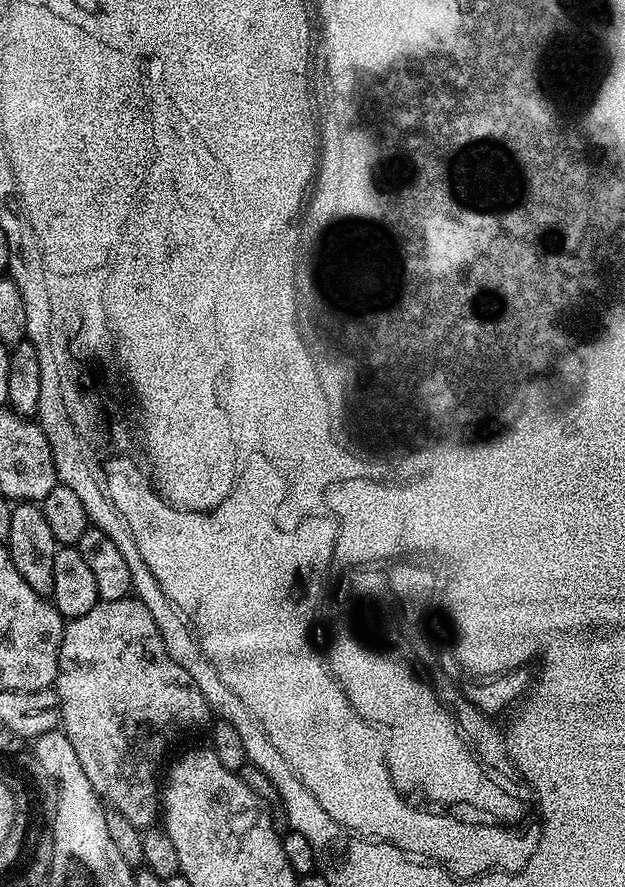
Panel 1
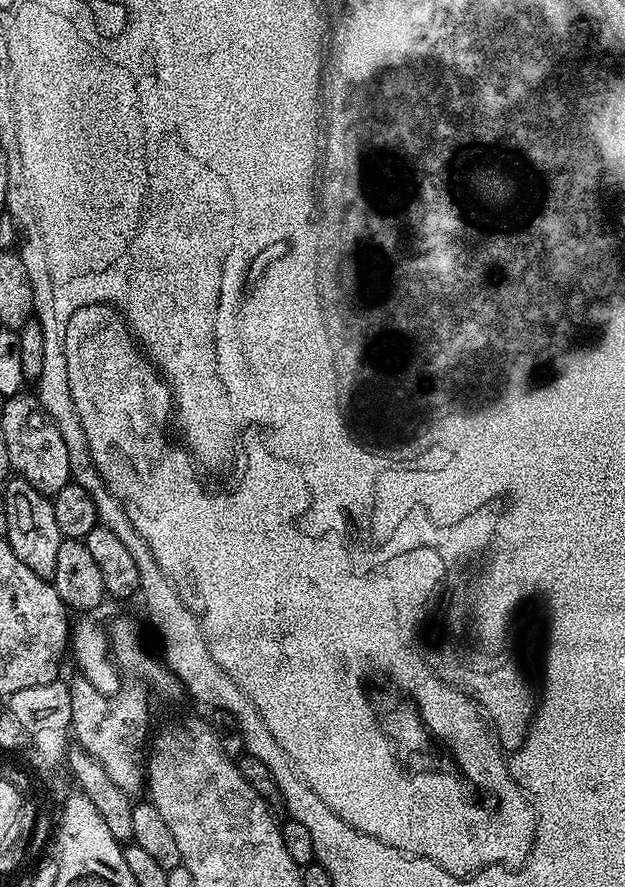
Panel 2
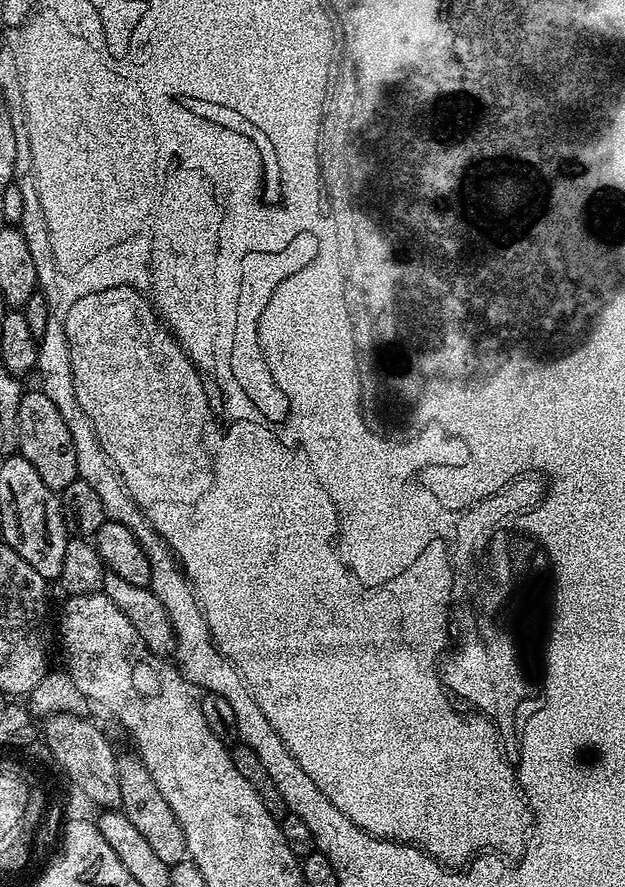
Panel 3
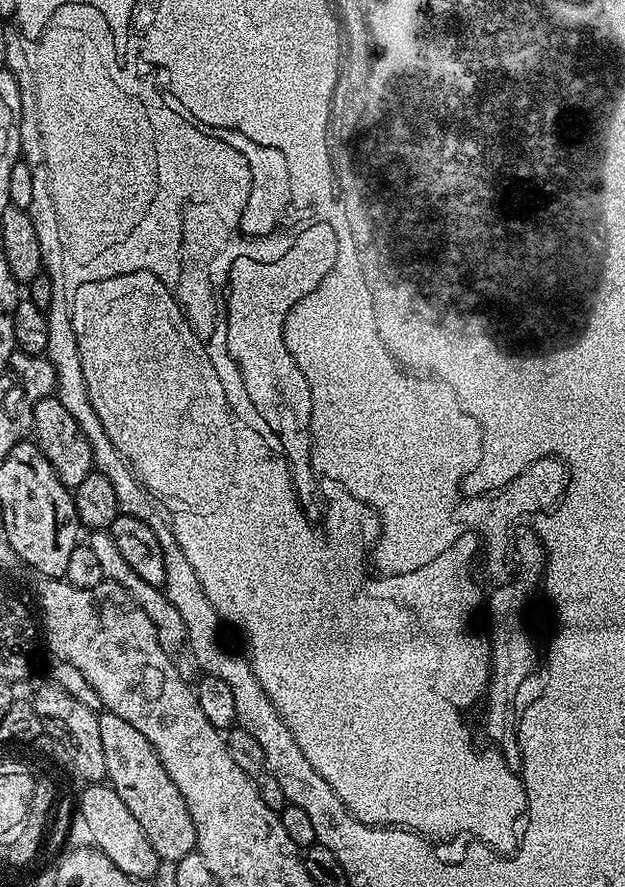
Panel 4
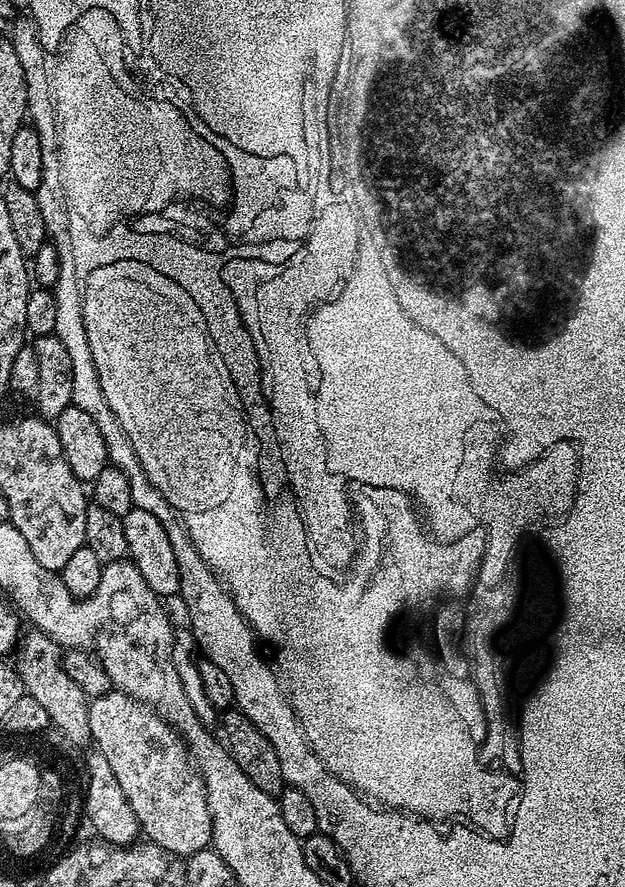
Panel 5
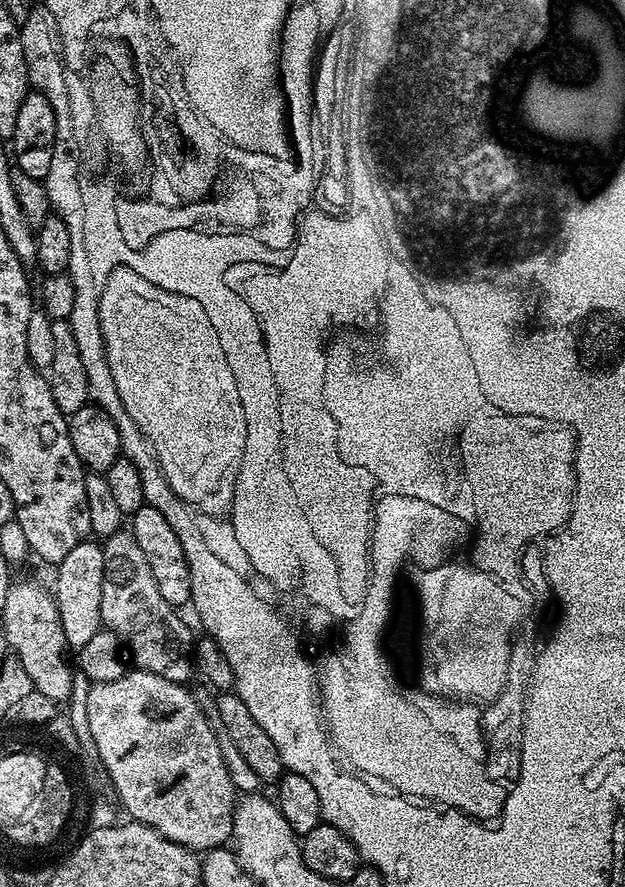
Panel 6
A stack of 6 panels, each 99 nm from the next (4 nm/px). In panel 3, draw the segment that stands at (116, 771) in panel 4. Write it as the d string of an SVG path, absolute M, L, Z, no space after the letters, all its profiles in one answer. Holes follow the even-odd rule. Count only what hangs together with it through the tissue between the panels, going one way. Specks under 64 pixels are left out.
M135 754L129 756L121 755L117 762L118 785L121 791L119 811L123 812L135 827L146 838L151 849L162 858L168 865L177 864L186 859L188 847L186 838L182 834L182 826L178 826L178 818L174 818L174 810L170 810L170 805L166 803L166 798L162 798L158 786L154 786L154 778L150 770L146 770L140 757Z

